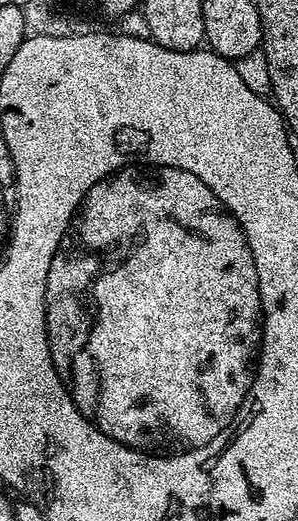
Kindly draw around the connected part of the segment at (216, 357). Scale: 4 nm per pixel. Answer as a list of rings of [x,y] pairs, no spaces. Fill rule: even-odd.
[[[131,164],[108,178],[101,178],[86,194],[85,200],[66,232],[46,281],[46,339],[50,355],[62,382],[69,390],[78,410],[106,438],[119,446],[129,446],[134,452],[193,452],[198,446],[209,446],[220,432],[230,429],[231,422],[248,397],[250,384],[256,373],[256,363],[262,344],[262,301],[256,264],[248,248],[242,225],[192,172],[171,166]]]

